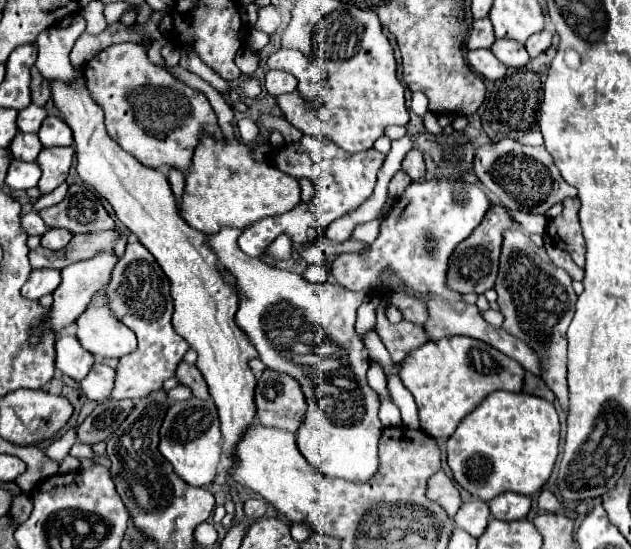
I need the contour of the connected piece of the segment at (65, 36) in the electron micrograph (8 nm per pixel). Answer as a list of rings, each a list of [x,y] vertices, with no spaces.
[[[75,16],[67,28],[47,28],[37,38],[37,62],[35,66],[47,80],[73,80],[79,72],[69,62],[73,42],[85,30],[83,16]]]

